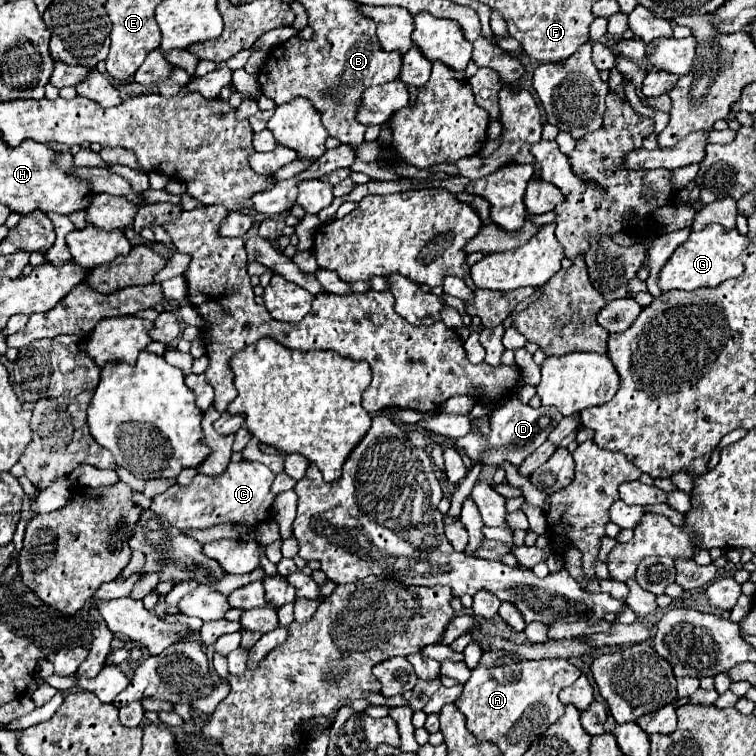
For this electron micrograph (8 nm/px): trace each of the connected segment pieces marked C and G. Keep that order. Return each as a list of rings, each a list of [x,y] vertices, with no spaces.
[[[230,463],[228,469],[218,477],[196,475],[190,485],[172,485],[168,491],[154,497],[150,511],[164,515],[176,529],[208,529],[222,523],[240,523],[246,527],[256,527],[270,519],[272,503],[276,495],[270,491],[274,473],[260,463]]]
[[[708,225],[702,231],[692,231],[688,241],[676,247],[668,263],[660,269],[658,273],[658,287],[662,291],[670,289],[684,289],[684,291],[694,291],[700,287],[718,287],[726,279],[738,277],[744,267],[742,267],[742,253],[748,247],[748,237],[740,235],[736,229],[726,231],[720,225]]]

